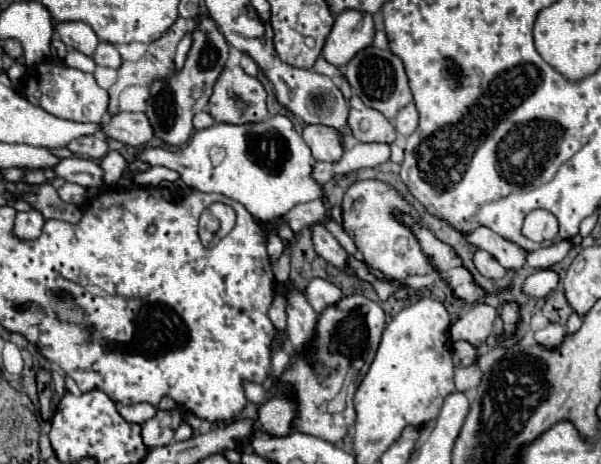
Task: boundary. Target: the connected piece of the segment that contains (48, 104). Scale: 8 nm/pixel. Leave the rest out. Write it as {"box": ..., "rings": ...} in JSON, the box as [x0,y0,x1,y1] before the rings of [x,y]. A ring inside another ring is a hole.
{"box":[22,61,108,123],"rings":[[[58,61],[40,63],[32,69],[34,71],[28,73],[28,79],[22,87],[24,97],[32,105],[36,105],[60,119],[78,121],[78,123],[102,123],[106,109],[108,109],[108,93],[102,87],[98,87],[92,73],[84,73],[80,69],[70,69]]]}

